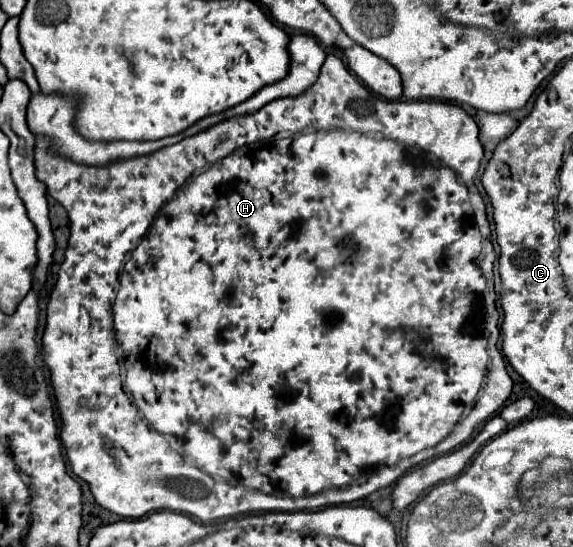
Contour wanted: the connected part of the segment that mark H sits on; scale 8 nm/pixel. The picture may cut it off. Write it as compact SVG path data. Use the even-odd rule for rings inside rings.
M329 54L329 56L327 56L327 60L325 60L325 64L323 64L323 68L321 68L321 74L319 74L319 78L317 78L317 82L315 82L315 84L313 84L313 86L311 86L311 88L309 88L309 90L305 90L305 92L303 92L303 94L301 94L301 96L295 96L295 98L279 98L279 100L273 100L273 102L269 102L269 104L267 104L267 106L263 106L263 108L261 108L261 110L257 110L257 112L255 112L255 114L249 114L249 116L239 116L239 118L235 118L235 120L227 120L227 122L223 122L223 124L217 124L217 126L213 126L213 128L207 128L207 130L205 130L205 132L201 132L201 134L195 134L195 136L191 136L191 138L185 138L185 140L181 140L181 142L177 142L177 144L173 144L173 146L167 146L167 148L163 148L163 150L157 150L157 152L153 152L153 154L149 154L149 156L145 156L145 158L131 158L131 160L121 160L121 162L115 162L115 164L109 164L109 166L103 166L103 168L93 168L93 166L79 166L79 164L75 164L75 162L71 162L71 160L65 160L65 158L61 158L61 156L57 156L57 154L53 154L53 152L49 152L49 142L47 142L47 140L37 140L37 146L35 146L35 166L37 166L37 178L39 178L39 180L43 180L43 182L45 182L45 184L47 184L47 192L51 192L51 196L53 196L53 198L55 198L55 200L57 200L57 202L59 202L59 204L61 204L61 206L63 206L63 208L65 208L65 210L67 210L67 214L69 214L69 220L71 220L71 236L69 236L69 246L67 246L67 252L65 252L65 262L63 262L63 264L61 264L61 270L59 270L59 278L57 278L57 284L55 284L55 288L53 288L53 292L51 292L51 296L49 296L49 304L47 304L47 324L45 324L45 332L43 332L43 336L41 336L41 354L43 354L43 362L45 362L45 366L47 366L47 368L49 368L49 372L51 372L51 384L53 384L53 390L55 390L55 400L57 400L57 408L59 408L59 416L61 416L61 442L63 442L63 446L65 446L65 452L67 452L67 458L69 458L69 462L71 462L71 470L73 470L73 474L75 474L75 476L79 476L79 478L81 478L81 480L83 480L83 482L87 482L87 484L89 484L89 490L91 490L91 494L93 494L93 496L95 496L95 500L97 500L97 504L99 504L99 506L103 506L103 508L107 508L107 510L109 510L109 512L113 512L113 514L119 514L119 516L123 516L123 518L141 518L141 516L145 516L145 514L147 514L147 512L155 512L155 510L173 510L173 512L181 512L181 514L189 514L189 516L193 516L193 518L197 518L197 520L201 520L201 522L213 522L213 521L215 521L215 520L224 520L224 519L227 519L227 518L230 518L230 517L231 517L231 516L232 516L232 517L235 517L235 516L237 516L237 514L247 514L247 512L275 512L275 510L315 510L315 508L321 508L321 506L335 506L335 504L347 504L347 502L353 502L353 500L361 500L361 498L367 498L367 496L369 496L369 494L371 494L371 492L375 492L375 490L379 490L379 488L385 488L385 486L391 486L391 484L393 484L393 482L395 482L395 480L397 480L397 478L401 478L401 476L403 476L403 474L405 474L405 472L407 472L407 470L409 470L409 468L413 468L413 466L417 466L417 464L419 464L419 462L423 462L423 460L431 460L431 458L433 458L433 456L439 456L439 454L445 454L445 452L451 452L451 450L453 450L453 448L457 448L457 446L461 446L461 444L465 444L465 442L467 442L467 440L469 440L469 438L471 438L471 436L473 436L473 434L475 434L475 428L477 428L477 426L479 426L479 424L483 424L483 422L485 422L485 420L489 420L489 418L491 418L491 414L495 414L495 412L497 412L497 410L499 410L499 408L501 408L501 406L503 406L503 404L505 404L505 400L507 400L507 398L509 398L509 394L511 394L511 388L513 388L513 382L511 382L511 376L509 376L509 374L507 374L507 370L505 370L505 362L503 362L503 356L499 356L499 350L497 350L497 348L495 348L495 346L489 346L489 348L487 348L487 352L485 352L485 346L487 346L487 330L485 330L485 326L483 326L483 308L481 308L481 306L483 306L483 302L485 302L485 308L487 308L487 324L497 324L497 318L499 318L499 314L497 314L497 308L495 308L495 292L493 292L493 260L495 260L495 252L493 252L493 246L491 246L491 242L489 242L489 239L490 239L490 236L491 236L491 230L490 230L490 225L489 225L489 221L488 221L488 219L487 219L487 214L486 214L486 206L485 206L485 204L483 204L483 200L481 200L481 196L477 196L477 198L473 198L473 200L471 200L471 204L469 204L469 196L467 196L467 188L469 188L469 192L473 192L473 194L477 194L477 188L475 188L475 186L473 186L473 178L475 178L475 174L477 174L477 170L479 170L479 164L481 164L481 158L483 158L483 146L481 146L481 142L479 142L479 128L477 128L477 124L475 124L475 122L473 122L473 118L471 118L471 116L469 116L469 114L467 114L467 112L465 112L465 110L463 110L463 108L459 108L459 106L455 106L455 104L452 104L452 103L450 103L450 102L443 102L443 101L442 101L442 102L441 102L441 101L437 101L437 100L414 100L414 101L405 101L405 100L371 100L371 98L373 98L373 94L371 94L371 92L369 92L369 90L367 90L367 88L365 88L365 86L363 86L363 84L359 84L359 82L357 82L357 78L355 78L355 76L353 76L353 74L349 74L349 70L347 70L347 68L345 68L345 64L343 64L343 62L341 62L341 60L339 60L339 58L337 58L337 56L335 56L335 54ZM353 100L365 100L365 108L361 108L361 104L353 104ZM406 144L413 144L413 146L415 146L415 144L417 144L417 148L425 148L425 152L431 152L431 154L435 154L435 156L437 156L437 158L441 158L441 160L443 160L443 162L445 162L445 165L446 165L446 166L449 166L449 168L453 168L453 170L449 170L449 168L445 168L445 166L437 166L437 164L435 164L435 160L433 160L433 158L429 158L429 156L425 156L425 154L421 154L421 152L415 152L415 150L411 150L411 149L412 149L412 146L411 146L411 145L406 145ZM285 150L287 150L287 156L291 156L291 160L281 160L281 156L283 156L283 154L285 154ZM473 220L474 220L474 224L475 224L475 226L477 226L477 227L478 227L478 229L479 229L479 230L481 230L481 234L483 234L483 238L485 238L485 240L483 240L483 244L485 244L485 251L484 251L484 252L483 252L483 253L482 253L482 254L483 254L483 255L481 255L481 256L480 256L480 258L479 258L479 252L481 252L481 236L477 236L477 228L473 228ZM467 406L473 406L473 408L471 408L471 412L469 412L469 414L467 414L467 416L465 416L465 418L461 418L461 416L463 416L463 412L465 412L465 408L467 408Z

